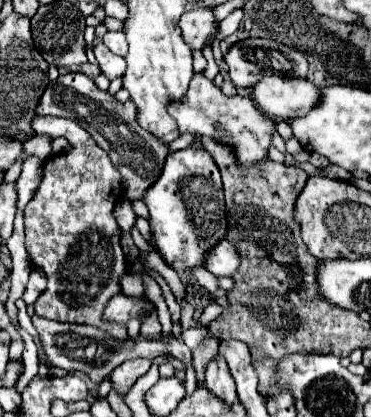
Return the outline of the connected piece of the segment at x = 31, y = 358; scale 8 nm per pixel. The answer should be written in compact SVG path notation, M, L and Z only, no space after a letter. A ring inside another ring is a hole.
M19 327L17 331L24 341L22 358L25 368L22 376L20 376L16 383L17 391L21 393L33 377L38 374L39 347L35 344L32 336L30 336L24 329Z

